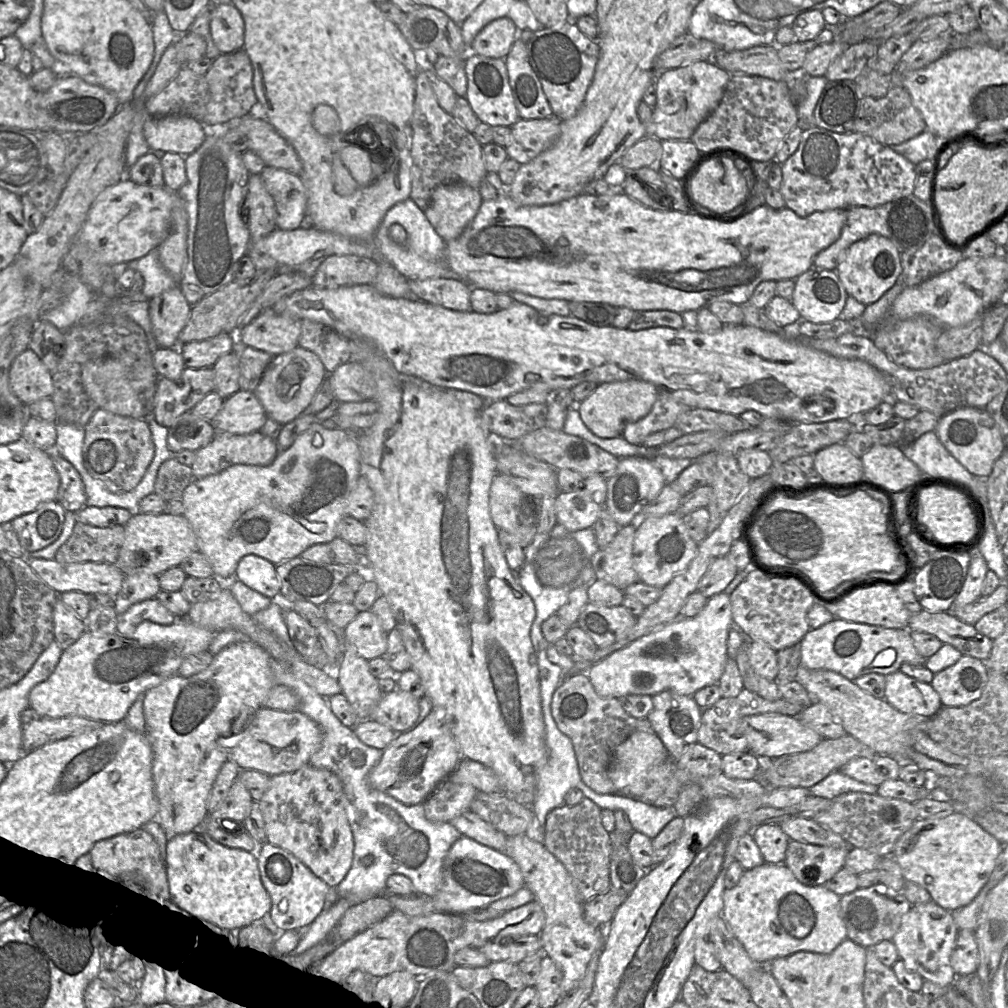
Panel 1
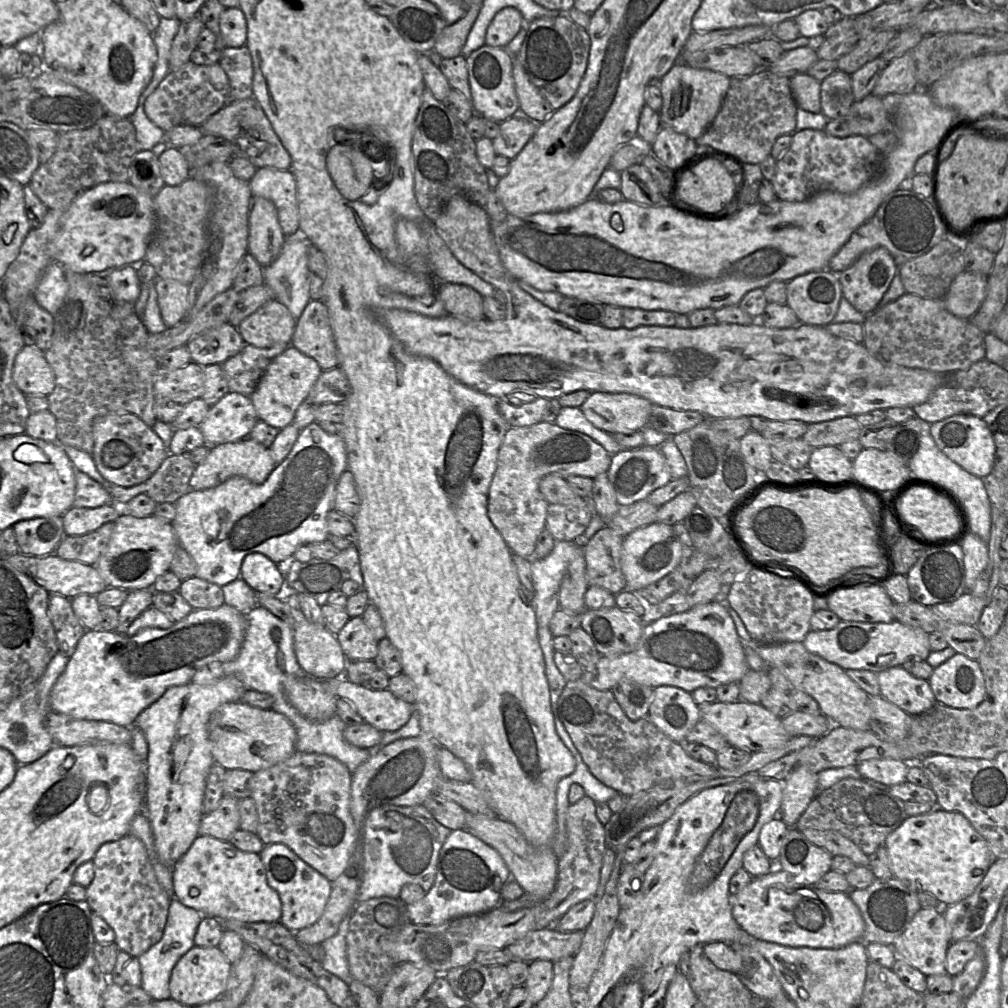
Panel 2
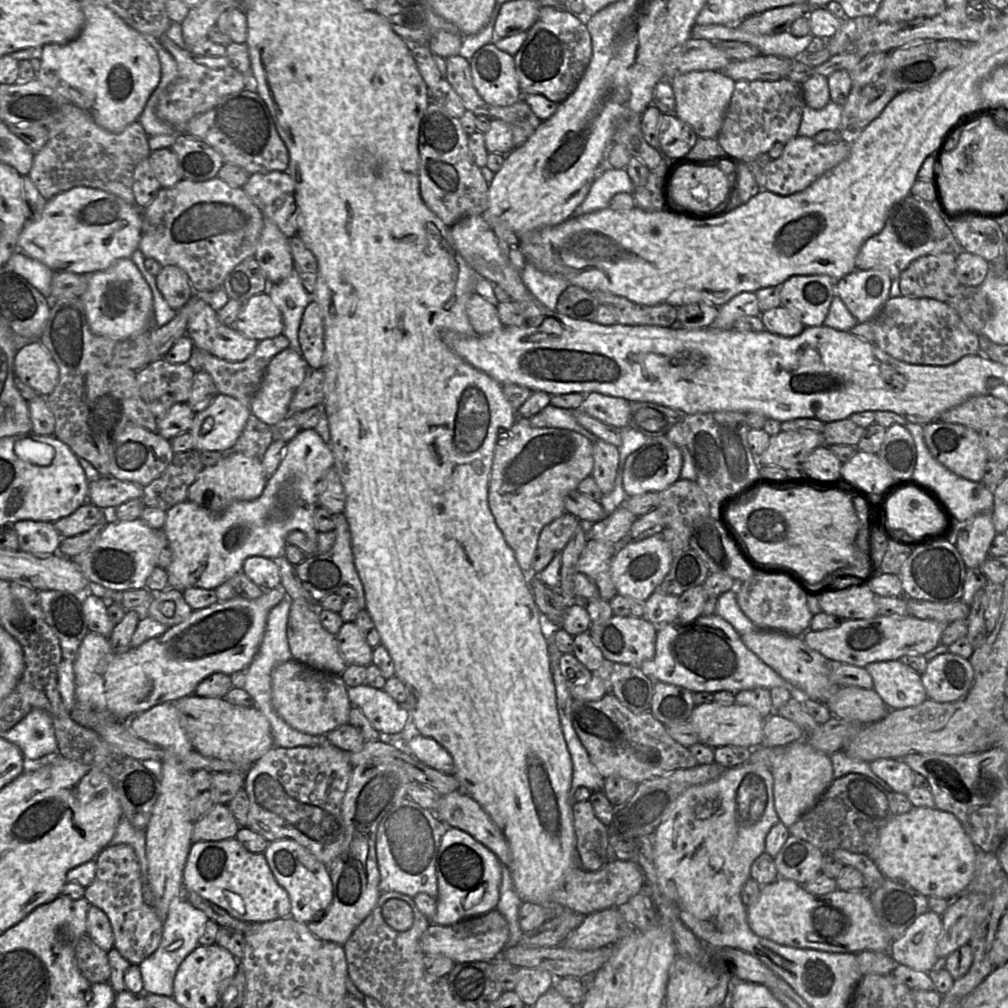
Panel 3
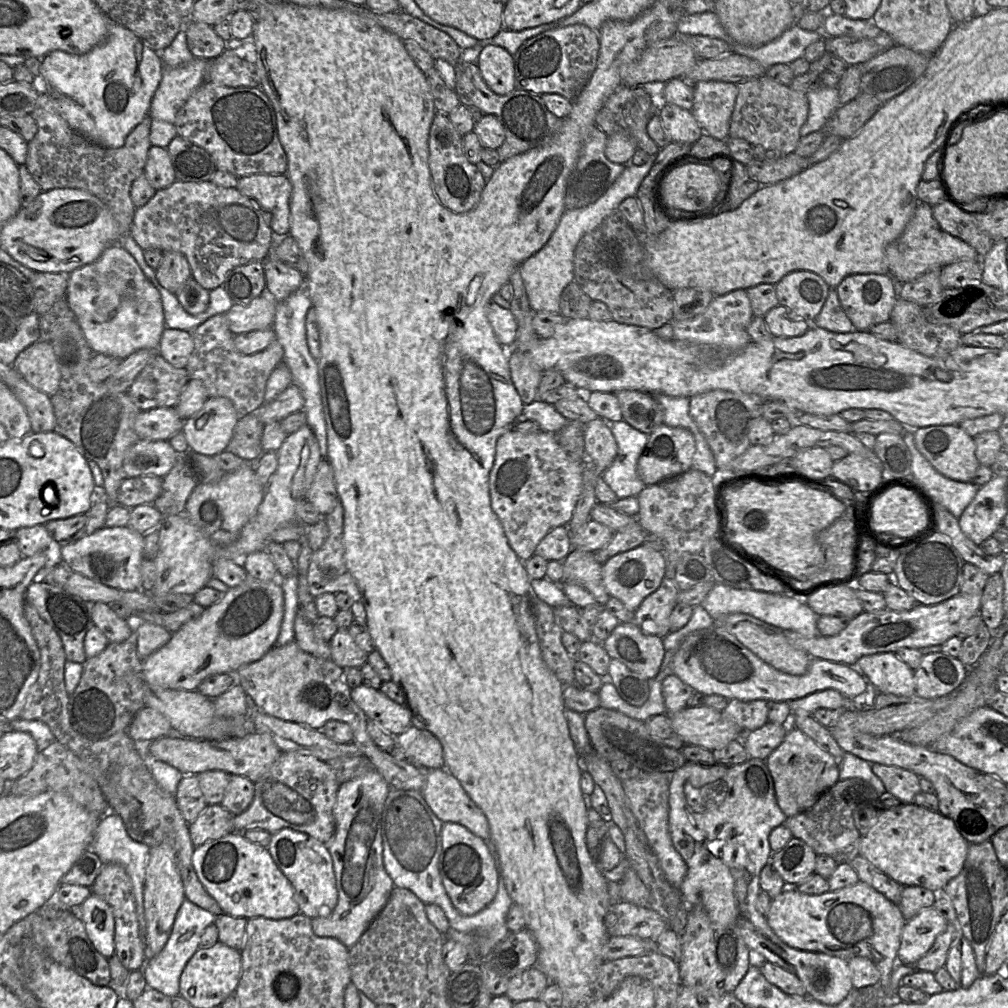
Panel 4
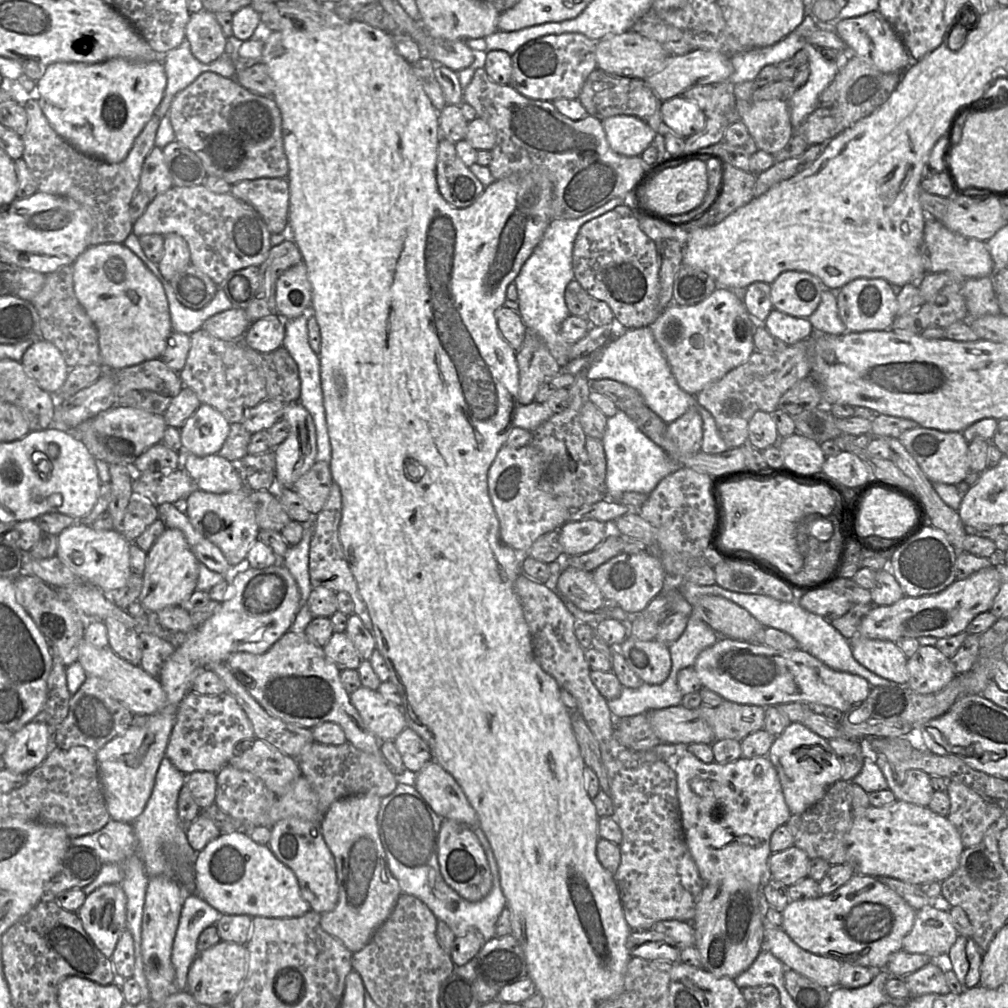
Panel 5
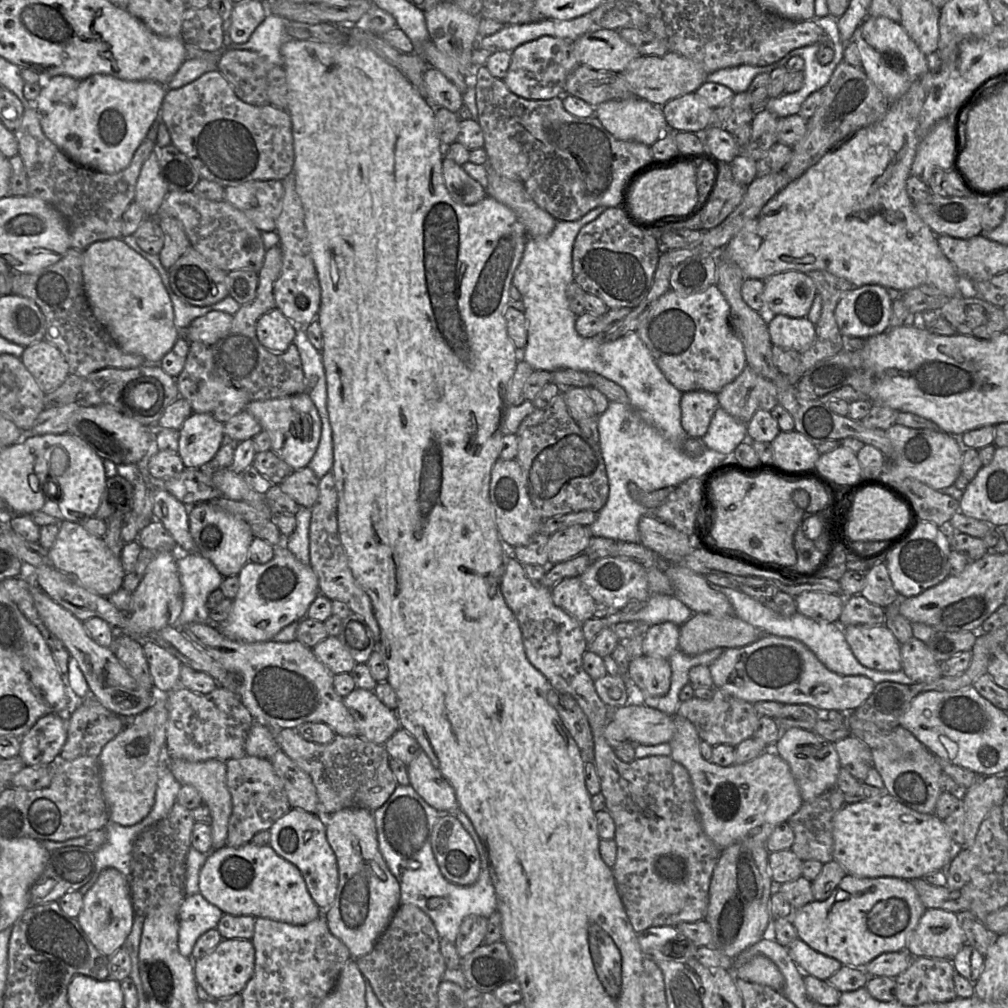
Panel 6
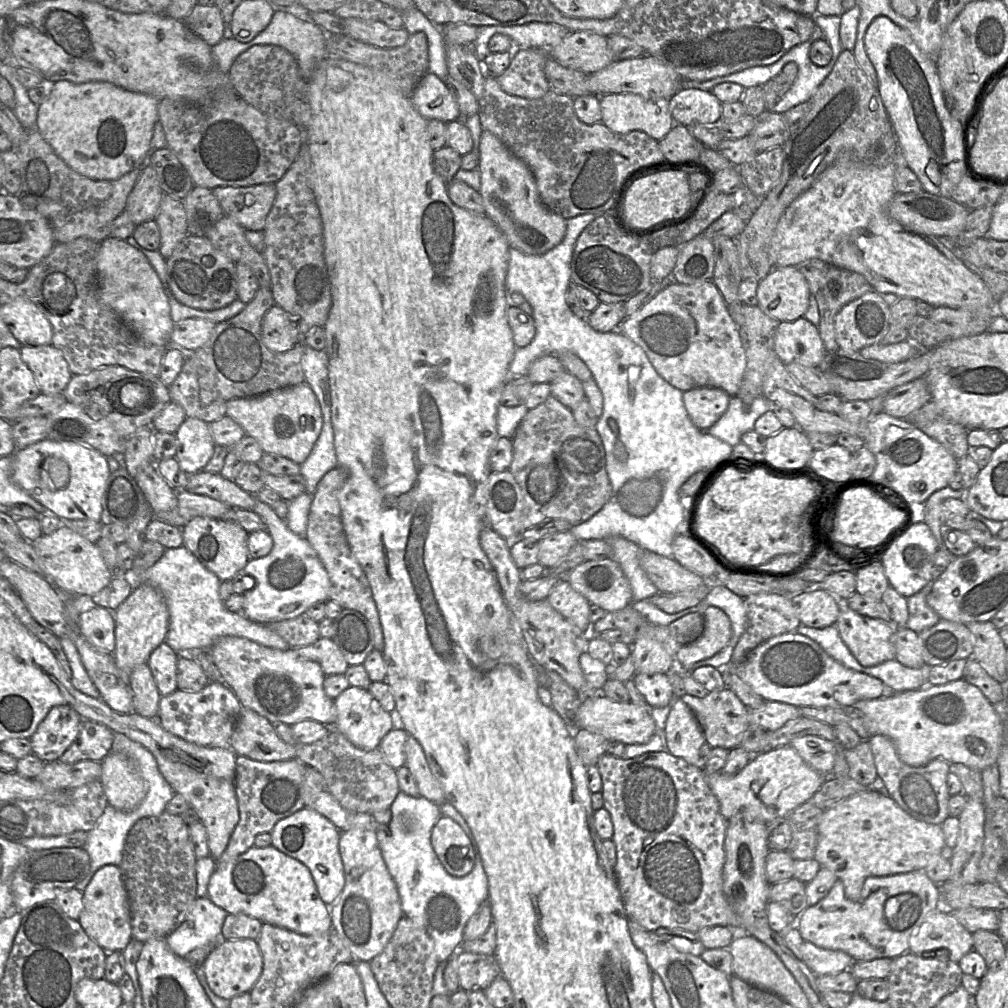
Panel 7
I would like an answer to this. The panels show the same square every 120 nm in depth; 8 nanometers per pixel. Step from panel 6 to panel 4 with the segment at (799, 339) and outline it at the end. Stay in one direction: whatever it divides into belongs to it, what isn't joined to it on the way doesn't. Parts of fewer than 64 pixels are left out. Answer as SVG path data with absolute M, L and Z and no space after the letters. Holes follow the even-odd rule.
M780 304L770 309L763 318L770 333L780 338L801 336L812 324L812 321L794 317Z

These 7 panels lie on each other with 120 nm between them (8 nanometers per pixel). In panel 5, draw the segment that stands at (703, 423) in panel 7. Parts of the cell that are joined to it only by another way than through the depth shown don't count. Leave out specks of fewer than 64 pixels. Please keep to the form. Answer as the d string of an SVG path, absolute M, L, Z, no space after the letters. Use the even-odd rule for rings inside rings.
M695 407L668 424L667 429L682 453L695 454L701 450L703 421Z

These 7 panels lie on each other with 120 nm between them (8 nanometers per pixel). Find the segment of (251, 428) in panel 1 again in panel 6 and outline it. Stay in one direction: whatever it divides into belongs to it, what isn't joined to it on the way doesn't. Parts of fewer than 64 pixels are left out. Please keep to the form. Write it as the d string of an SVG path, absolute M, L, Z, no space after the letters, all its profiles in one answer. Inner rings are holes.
M192 413L179 430L178 454L185 468L208 465L221 447L224 423L210 414Z

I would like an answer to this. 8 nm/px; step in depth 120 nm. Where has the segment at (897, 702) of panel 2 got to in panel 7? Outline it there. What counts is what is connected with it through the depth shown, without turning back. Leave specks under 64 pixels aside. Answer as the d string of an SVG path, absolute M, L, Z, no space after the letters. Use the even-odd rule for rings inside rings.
M841 602L835 625L862 666L871 667L895 659L895 627L891 622L863 616Z

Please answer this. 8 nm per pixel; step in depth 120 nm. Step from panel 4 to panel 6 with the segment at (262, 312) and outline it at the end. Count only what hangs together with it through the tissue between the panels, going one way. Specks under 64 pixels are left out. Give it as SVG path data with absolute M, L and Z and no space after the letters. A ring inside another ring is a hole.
M211 311L194 319L181 334L189 342L201 342L207 346L215 344L230 329L233 316L221 311Z

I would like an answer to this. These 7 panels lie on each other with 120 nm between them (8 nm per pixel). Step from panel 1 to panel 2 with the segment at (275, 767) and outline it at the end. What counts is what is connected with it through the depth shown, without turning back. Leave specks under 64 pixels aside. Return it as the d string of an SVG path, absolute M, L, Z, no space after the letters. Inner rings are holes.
M238 701L225 703L211 714L208 738L215 763L226 770L243 769L255 773L288 759L296 751L297 733L285 715Z

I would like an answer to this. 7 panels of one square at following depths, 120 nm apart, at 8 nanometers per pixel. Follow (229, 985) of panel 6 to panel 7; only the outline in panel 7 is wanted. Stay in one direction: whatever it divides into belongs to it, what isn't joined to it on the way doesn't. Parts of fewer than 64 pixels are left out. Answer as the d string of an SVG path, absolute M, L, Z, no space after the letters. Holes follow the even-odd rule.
M255 939L220 940L202 964L207 983L219 997L227 1000L250 992L263 970L263 957Z

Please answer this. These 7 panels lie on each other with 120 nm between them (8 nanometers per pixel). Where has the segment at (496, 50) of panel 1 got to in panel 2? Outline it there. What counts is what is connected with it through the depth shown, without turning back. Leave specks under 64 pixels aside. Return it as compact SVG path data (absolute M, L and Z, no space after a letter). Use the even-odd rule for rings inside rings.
M514 7L499 10L489 24L485 45L504 48L525 25L522 14Z

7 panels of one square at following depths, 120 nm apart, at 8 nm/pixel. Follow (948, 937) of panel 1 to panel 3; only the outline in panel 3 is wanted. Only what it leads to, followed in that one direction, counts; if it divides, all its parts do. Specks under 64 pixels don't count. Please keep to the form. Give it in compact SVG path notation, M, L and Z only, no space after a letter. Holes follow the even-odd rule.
M930 910L921 914L900 938L892 942L891 957L898 964L929 973L941 963L937 943L942 928L940 915Z

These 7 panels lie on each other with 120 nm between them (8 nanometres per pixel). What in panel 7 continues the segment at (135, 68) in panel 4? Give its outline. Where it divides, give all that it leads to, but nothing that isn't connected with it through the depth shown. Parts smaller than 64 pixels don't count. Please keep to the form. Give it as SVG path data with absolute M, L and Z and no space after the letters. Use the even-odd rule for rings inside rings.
M60 80L38 106L37 129L54 152L74 171L94 180L115 180L149 163L154 125L158 120L158 102L153 96L128 91L112 83L92 81L75 84Z

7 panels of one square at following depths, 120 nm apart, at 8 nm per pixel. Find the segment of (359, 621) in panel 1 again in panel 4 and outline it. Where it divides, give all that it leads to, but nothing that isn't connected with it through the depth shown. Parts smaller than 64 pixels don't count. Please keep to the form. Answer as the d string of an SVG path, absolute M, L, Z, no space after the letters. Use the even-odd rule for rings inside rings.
M338 629L329 645L330 659L341 668L361 668L367 662L368 653L356 644L348 629Z

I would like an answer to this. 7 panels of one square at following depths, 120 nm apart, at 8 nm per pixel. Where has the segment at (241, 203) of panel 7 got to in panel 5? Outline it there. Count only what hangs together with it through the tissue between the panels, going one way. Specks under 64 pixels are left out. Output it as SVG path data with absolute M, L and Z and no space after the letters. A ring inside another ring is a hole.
M287 178L243 180L231 186L230 194L251 205L271 234L287 233L289 184Z

